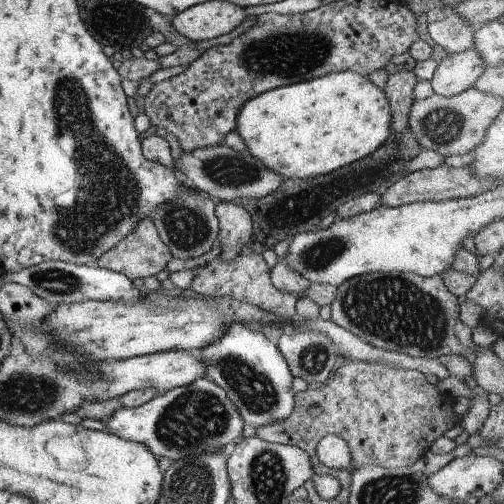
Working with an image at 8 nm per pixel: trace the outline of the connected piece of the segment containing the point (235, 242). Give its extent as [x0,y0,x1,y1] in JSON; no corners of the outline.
[214,202,251,261]

